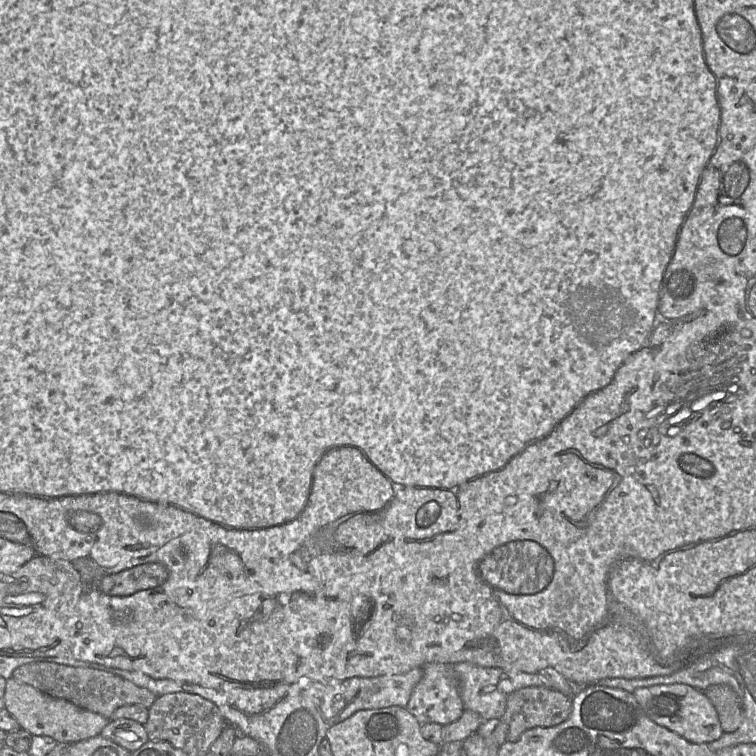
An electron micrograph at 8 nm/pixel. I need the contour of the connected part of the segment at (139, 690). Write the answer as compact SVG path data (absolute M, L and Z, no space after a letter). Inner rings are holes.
M36 661L21 665L13 671L12 678L52 697L68 700L108 719L116 709L125 705L139 704L149 710L157 699L157 696L147 688L137 686L111 672L55 662Z

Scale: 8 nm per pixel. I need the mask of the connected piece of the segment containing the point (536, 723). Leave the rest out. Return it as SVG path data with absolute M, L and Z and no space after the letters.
M530 686L508 696L501 718L508 726L507 740L514 742L531 728L562 723L571 711L571 697L549 687Z

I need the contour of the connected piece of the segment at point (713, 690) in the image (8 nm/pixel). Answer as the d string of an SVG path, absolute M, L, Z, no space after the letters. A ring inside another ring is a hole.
M724 684L711 685L703 692L716 708L723 732L736 731L744 717L744 709L738 694Z

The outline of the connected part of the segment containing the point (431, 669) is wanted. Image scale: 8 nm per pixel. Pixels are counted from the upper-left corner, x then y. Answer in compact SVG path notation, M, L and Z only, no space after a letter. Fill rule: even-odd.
M432 662L422 668L422 677L413 688L410 699L405 707L421 725L438 723L442 726L458 720L463 711L464 704L460 696L458 677L453 665Z

